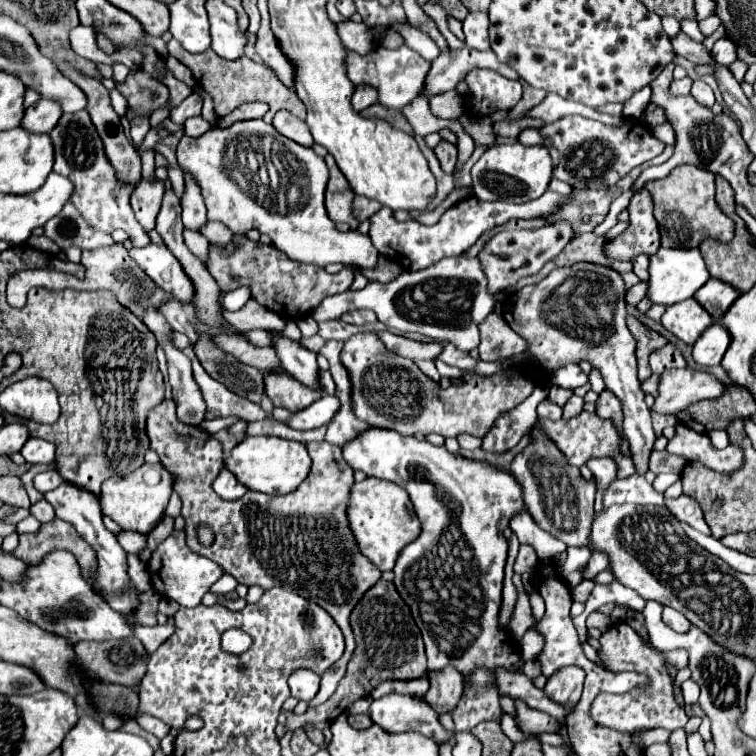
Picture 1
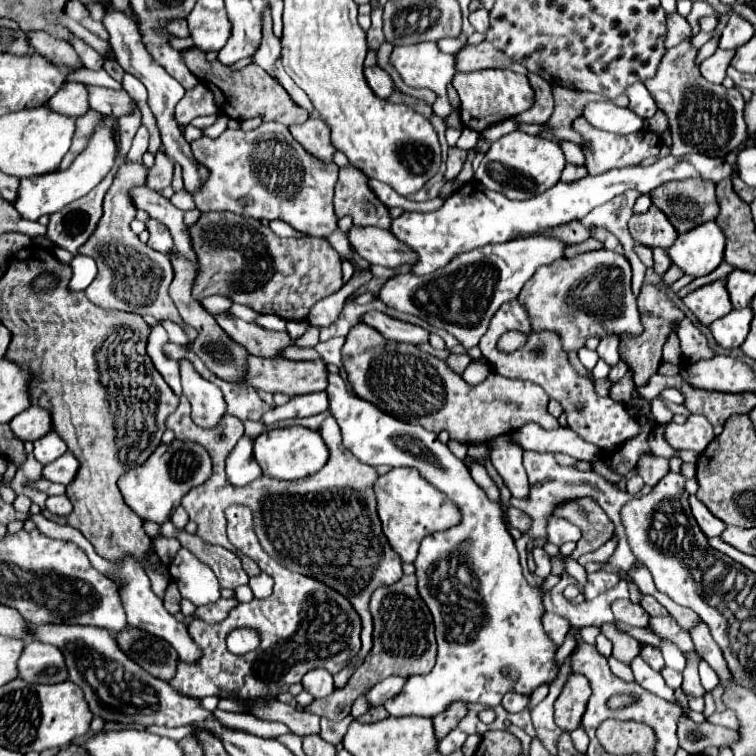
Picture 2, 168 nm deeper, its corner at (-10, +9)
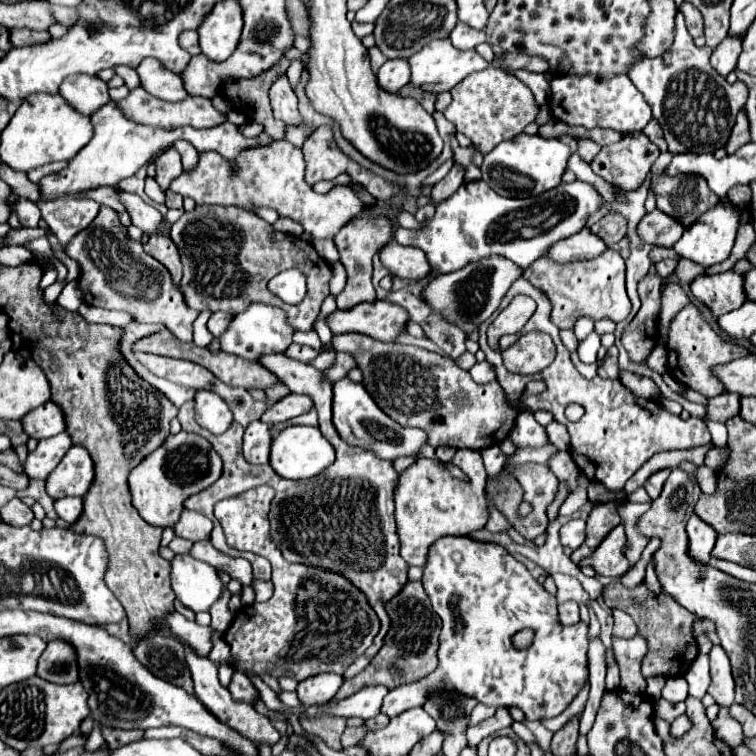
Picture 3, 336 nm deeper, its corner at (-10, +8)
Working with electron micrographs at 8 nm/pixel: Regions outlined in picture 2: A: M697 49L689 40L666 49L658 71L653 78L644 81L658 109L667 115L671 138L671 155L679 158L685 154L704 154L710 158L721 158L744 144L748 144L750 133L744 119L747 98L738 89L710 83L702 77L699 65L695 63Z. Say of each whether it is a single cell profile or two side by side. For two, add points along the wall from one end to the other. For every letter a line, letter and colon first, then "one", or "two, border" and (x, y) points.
A: one

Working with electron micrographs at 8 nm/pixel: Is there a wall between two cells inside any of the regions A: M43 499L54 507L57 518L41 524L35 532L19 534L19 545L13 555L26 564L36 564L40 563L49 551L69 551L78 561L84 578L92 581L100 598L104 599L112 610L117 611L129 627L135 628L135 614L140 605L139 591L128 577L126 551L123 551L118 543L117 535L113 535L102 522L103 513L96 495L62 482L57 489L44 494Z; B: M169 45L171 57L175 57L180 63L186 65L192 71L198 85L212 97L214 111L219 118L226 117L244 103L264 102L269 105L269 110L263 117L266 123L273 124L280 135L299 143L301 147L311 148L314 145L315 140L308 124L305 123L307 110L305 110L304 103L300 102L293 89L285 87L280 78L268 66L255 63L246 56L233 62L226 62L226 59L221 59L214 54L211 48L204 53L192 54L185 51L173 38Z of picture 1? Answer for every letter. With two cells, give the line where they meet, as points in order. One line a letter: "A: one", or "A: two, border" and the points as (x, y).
A: two, border (57, 518), (69, 522), (93, 549), (96, 555), (96, 565), (92, 571), (92, 580)
B: two, border (304, 120), (282, 109), (272, 119), (273, 123)

